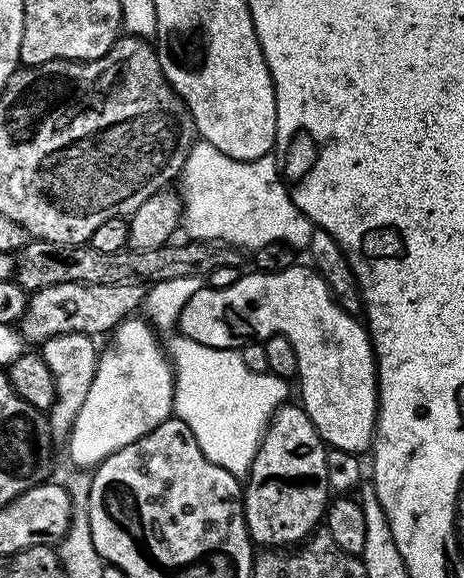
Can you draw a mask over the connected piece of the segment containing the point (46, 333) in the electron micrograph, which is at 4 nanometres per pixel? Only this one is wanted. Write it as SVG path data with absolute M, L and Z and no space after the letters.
M66 283L30 292L27 308L17 328L28 344L42 345L46 339L65 333L81 333L92 337L106 336L119 324L132 318L142 308L145 287L142 283L93 285Z

